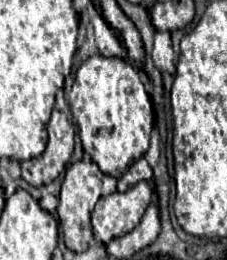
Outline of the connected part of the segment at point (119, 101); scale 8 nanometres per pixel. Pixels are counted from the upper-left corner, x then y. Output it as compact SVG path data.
M91 56L77 74L69 94L69 108L79 126L83 150L107 176L119 178L149 148L153 110L145 86L131 64L121 58Z

